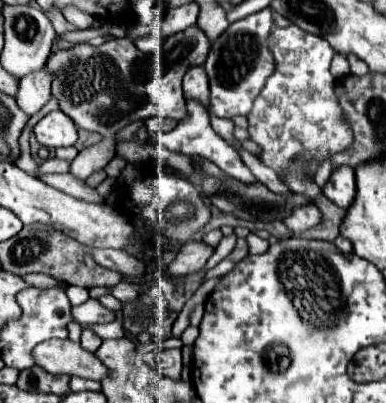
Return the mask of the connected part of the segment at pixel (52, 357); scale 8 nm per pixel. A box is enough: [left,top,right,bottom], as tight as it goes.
[32,340,108,380]

